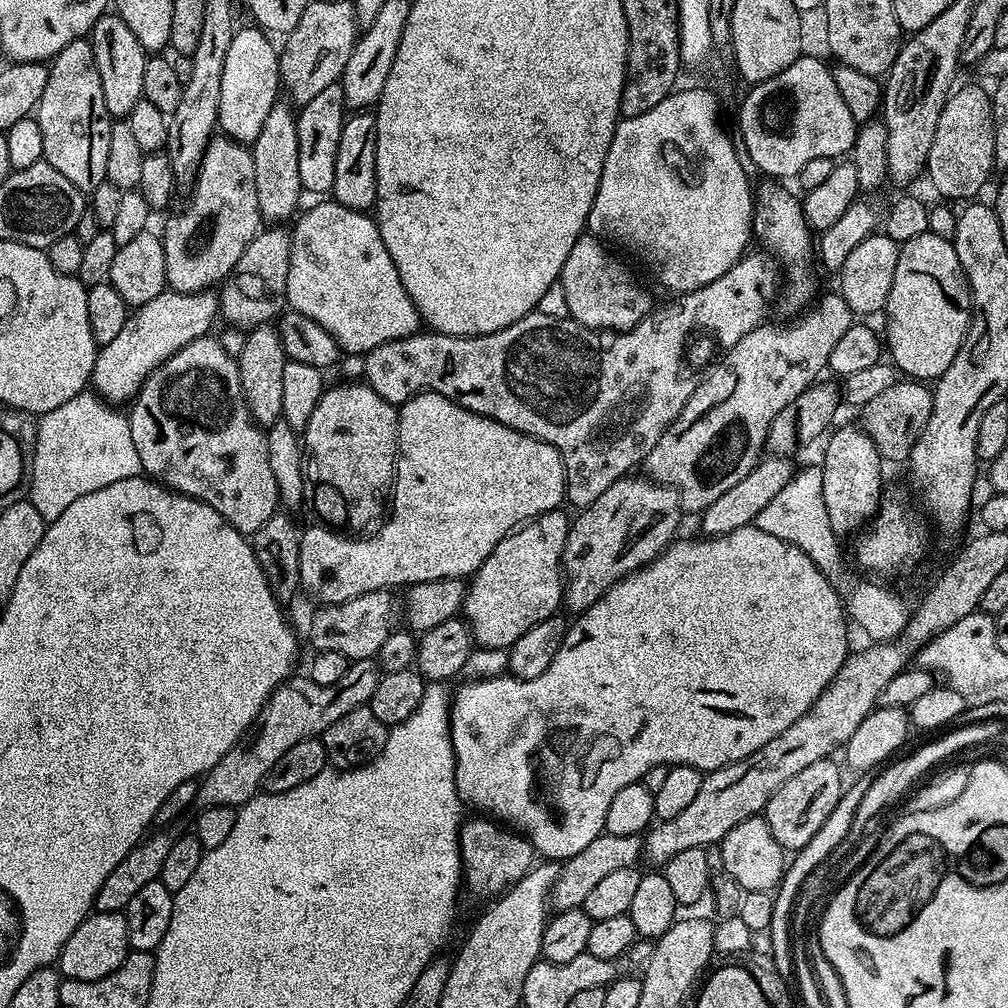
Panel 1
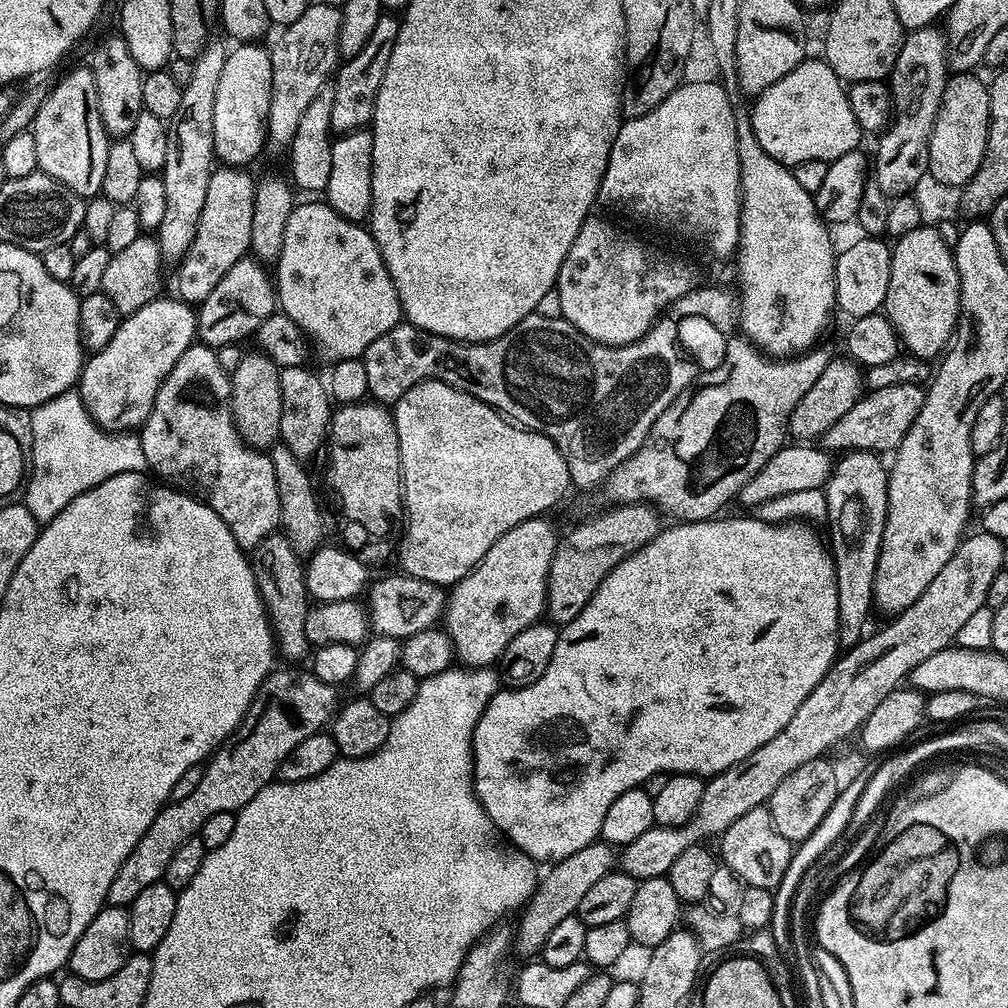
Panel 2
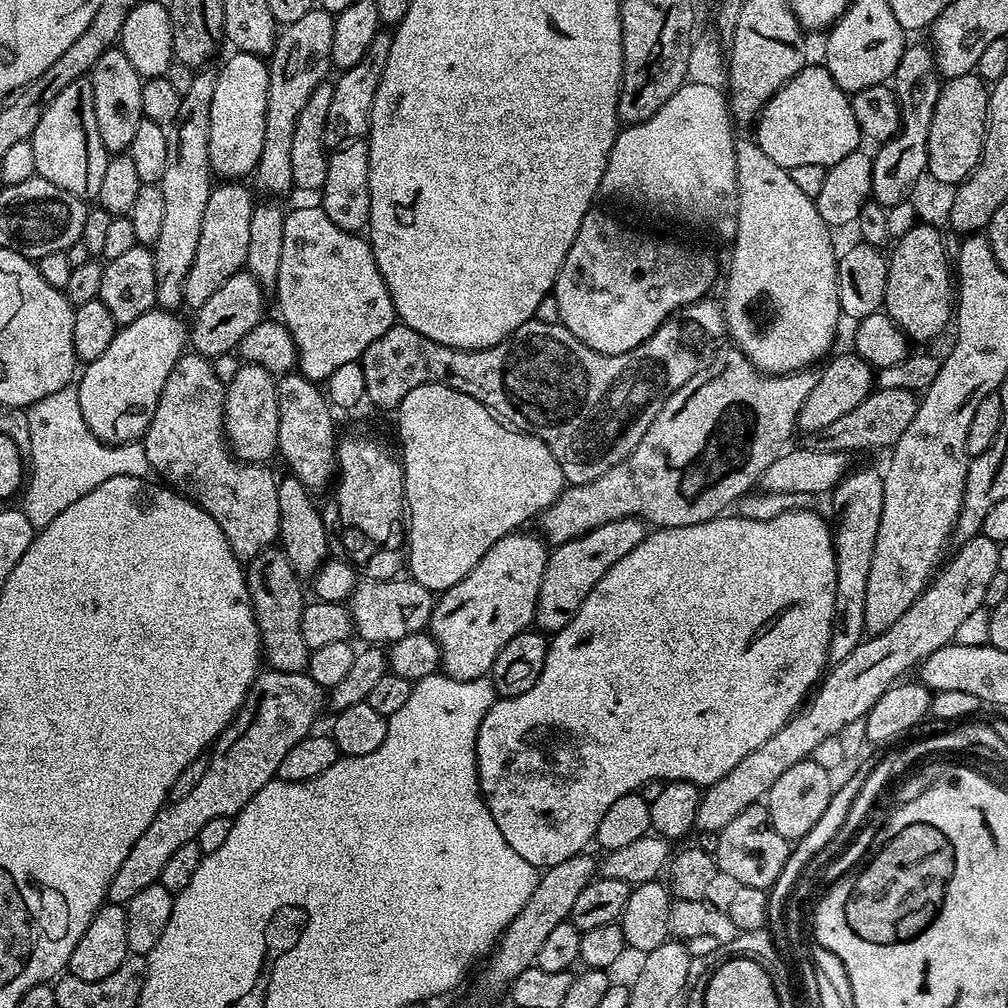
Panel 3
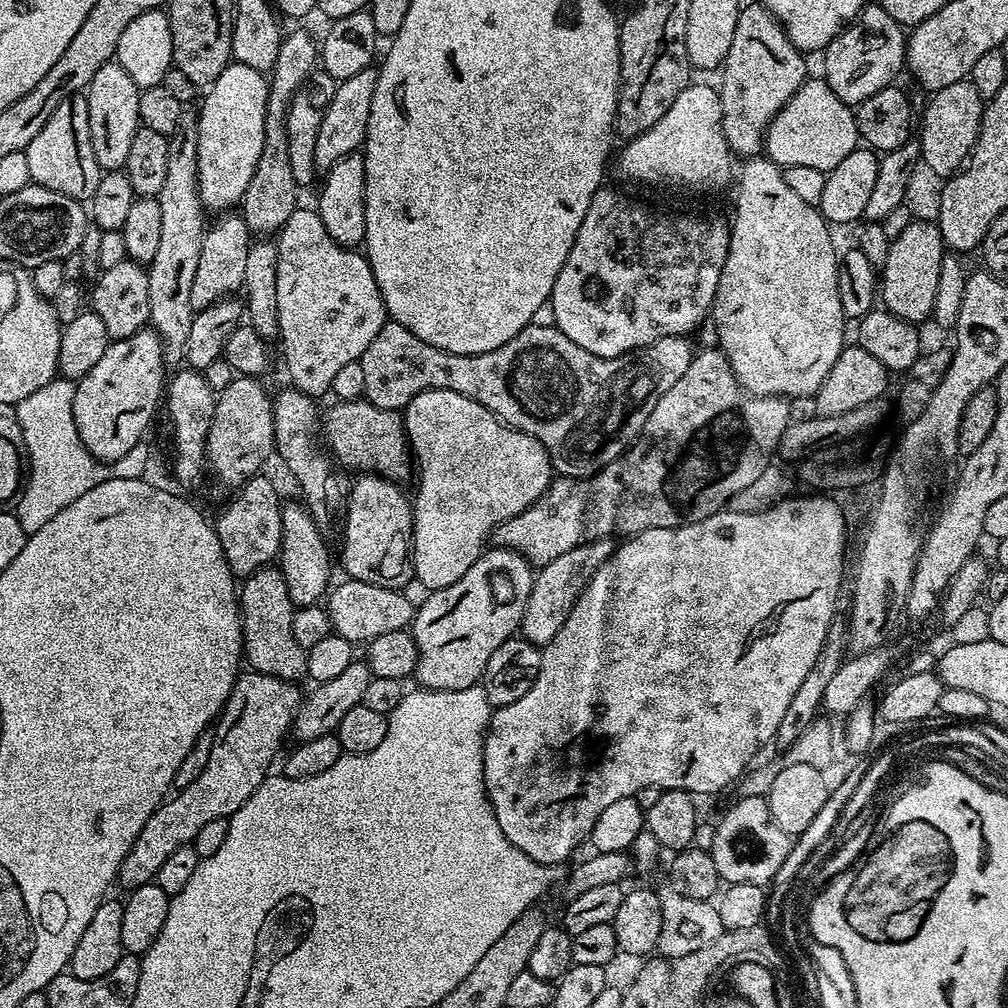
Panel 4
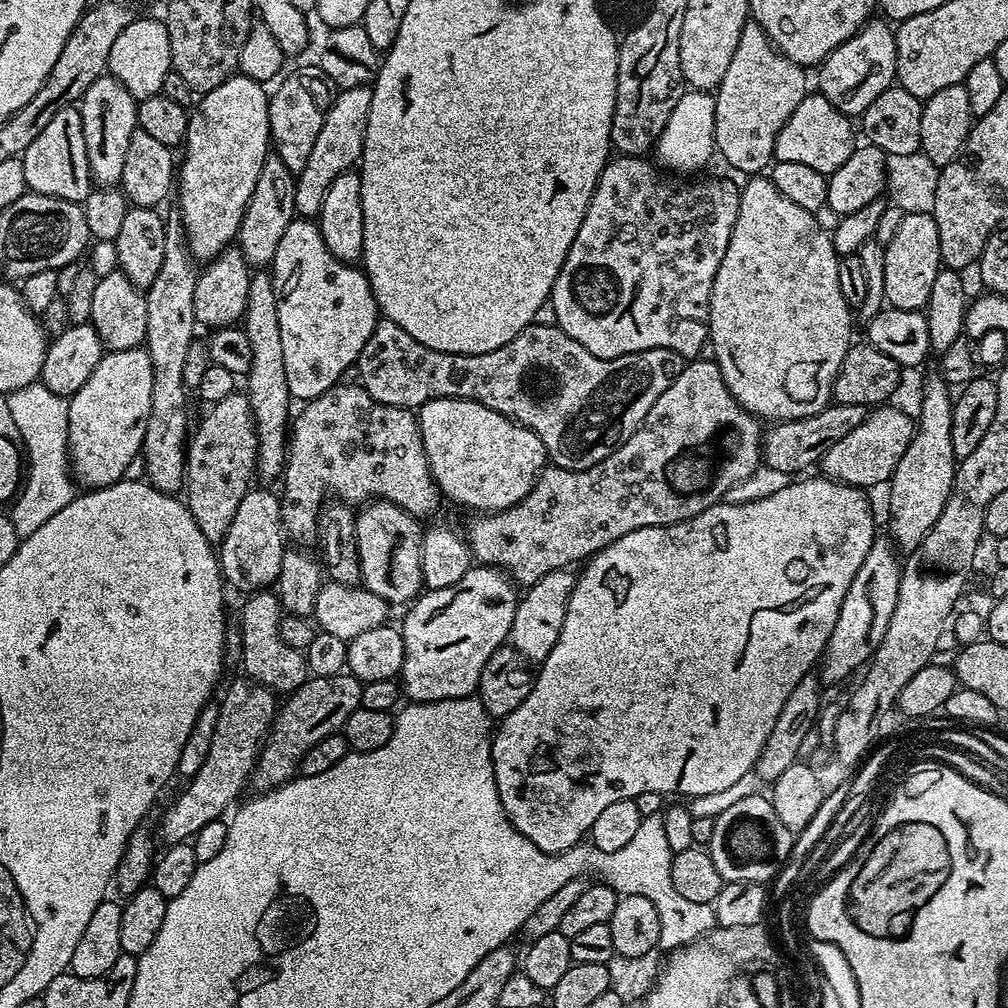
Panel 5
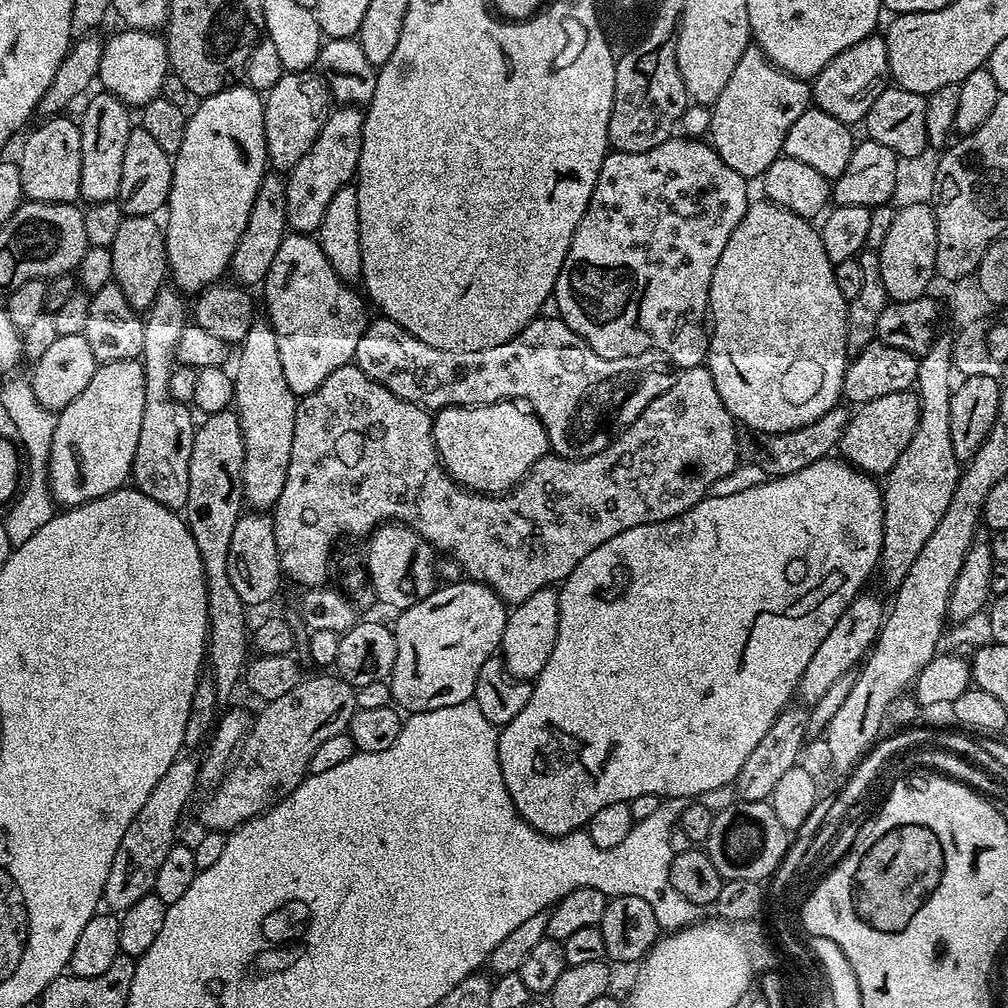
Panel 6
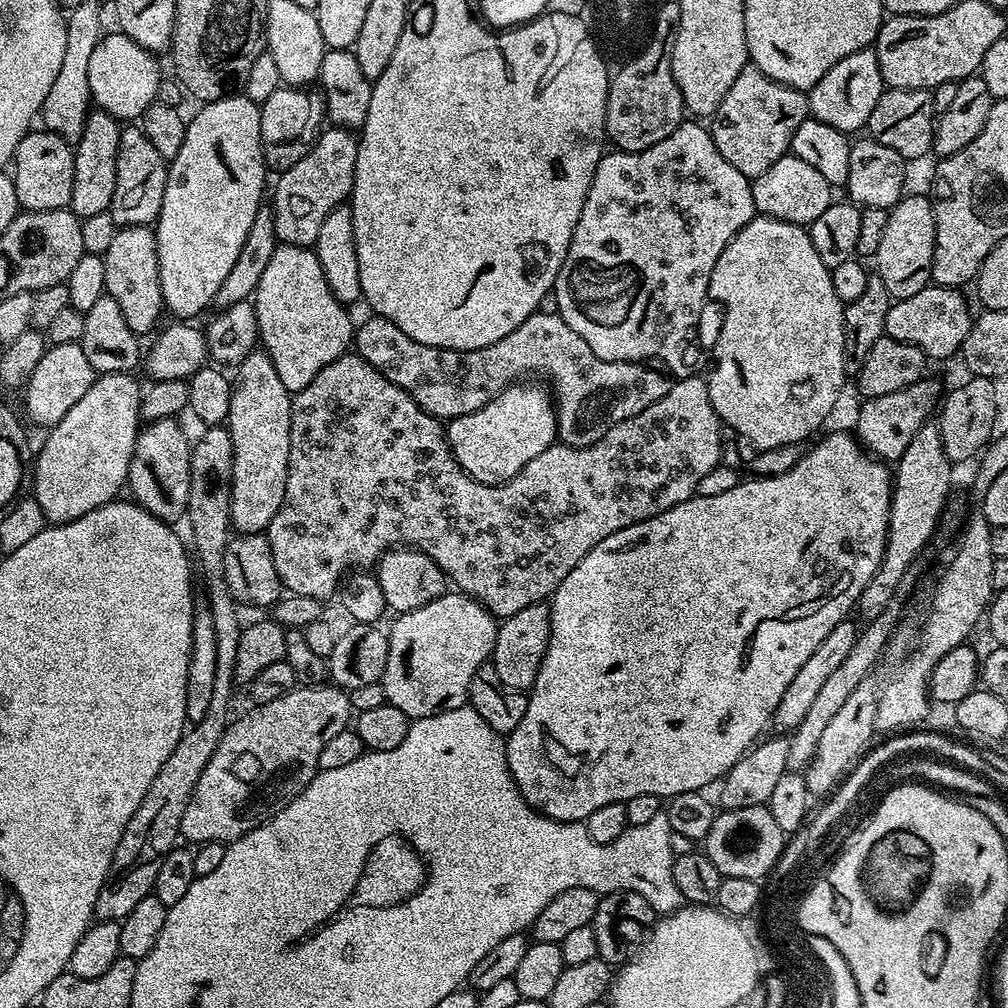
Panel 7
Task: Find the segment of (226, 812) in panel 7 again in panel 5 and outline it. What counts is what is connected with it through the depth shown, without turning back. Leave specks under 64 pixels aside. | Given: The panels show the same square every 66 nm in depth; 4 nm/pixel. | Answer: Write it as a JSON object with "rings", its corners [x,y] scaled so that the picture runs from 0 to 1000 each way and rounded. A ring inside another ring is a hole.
{"rings":[[[336,669],[329,672],[311,670],[298,684],[289,688],[286,694],[277,699],[270,725],[258,743],[258,751],[254,754],[254,765],[248,775],[254,784],[269,784],[286,777],[295,769],[298,754],[312,740],[312,736],[319,736],[327,728],[338,725],[345,709],[357,701],[360,678],[348,669]]]}

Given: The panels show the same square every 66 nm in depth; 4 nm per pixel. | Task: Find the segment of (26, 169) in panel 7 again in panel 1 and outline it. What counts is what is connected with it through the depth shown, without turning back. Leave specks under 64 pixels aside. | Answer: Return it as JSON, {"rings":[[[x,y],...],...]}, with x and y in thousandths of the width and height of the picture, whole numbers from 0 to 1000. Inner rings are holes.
{"rings":[[[86,39],[69,42],[69,46],[63,48],[51,61],[46,89],[42,89],[40,106],[36,108],[34,117],[38,125],[42,125],[42,149],[48,163],[54,165],[58,173],[69,177],[69,181],[80,190],[89,192],[93,189],[105,178],[105,152],[109,150],[109,129],[113,119],[105,107],[101,77],[97,77],[93,50]]]}

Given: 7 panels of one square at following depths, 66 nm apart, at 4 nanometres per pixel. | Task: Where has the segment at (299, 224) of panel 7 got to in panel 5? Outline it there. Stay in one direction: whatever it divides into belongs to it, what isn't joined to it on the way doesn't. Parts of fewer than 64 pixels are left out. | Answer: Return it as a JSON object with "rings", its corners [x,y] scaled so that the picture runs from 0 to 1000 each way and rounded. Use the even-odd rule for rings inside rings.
{"rings":[[[368,86],[339,87],[329,99],[327,109],[323,113],[323,121],[319,121],[319,129],[315,129],[315,138],[312,141],[312,149],[308,149],[308,157],[304,165],[294,175],[292,200],[295,211],[302,216],[316,215],[319,200],[323,196],[323,188],[327,188],[327,181],[335,177],[335,173],[352,168],[361,152],[363,137],[363,117],[367,117]]]}

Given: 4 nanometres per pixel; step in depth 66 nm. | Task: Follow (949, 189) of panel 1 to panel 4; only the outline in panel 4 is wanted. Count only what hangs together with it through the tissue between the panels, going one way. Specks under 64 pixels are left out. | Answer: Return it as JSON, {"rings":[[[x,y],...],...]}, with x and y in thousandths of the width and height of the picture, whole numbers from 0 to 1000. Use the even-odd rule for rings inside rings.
{"rings":[[[959,78],[945,81],[943,85],[935,85],[935,89],[924,92],[920,98],[917,116],[914,119],[912,116],[911,119],[913,159],[933,176],[946,175],[960,162],[960,156],[968,144],[978,102],[977,96],[972,95],[963,78]]]}

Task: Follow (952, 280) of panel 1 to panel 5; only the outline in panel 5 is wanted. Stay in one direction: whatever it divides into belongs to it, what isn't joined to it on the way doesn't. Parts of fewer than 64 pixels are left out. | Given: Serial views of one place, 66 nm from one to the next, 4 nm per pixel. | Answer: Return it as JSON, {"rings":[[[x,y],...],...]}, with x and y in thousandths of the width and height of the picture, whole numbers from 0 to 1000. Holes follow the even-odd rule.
{"rings":[[[898,211],[894,222],[891,223],[891,229],[887,231],[887,236],[883,236],[877,247],[878,299],[891,308],[912,310],[920,307],[923,284],[927,284],[927,276],[931,276],[935,265],[931,224],[925,211]]]}

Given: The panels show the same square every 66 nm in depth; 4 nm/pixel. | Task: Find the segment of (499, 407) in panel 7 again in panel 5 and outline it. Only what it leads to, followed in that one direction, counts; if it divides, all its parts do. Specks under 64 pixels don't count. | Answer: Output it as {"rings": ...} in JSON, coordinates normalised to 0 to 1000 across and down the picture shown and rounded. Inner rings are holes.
{"rings":[[[428,397],[415,406],[415,416],[419,442],[438,493],[469,504],[469,509],[497,508],[518,498],[542,463],[534,430],[469,397]]]}

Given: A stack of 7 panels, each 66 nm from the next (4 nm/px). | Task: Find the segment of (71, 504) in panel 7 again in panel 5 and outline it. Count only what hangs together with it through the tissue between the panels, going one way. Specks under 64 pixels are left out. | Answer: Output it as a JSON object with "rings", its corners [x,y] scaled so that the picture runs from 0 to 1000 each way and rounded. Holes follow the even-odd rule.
{"rings":[[[146,344],[104,348],[93,371],[85,375],[85,383],[67,397],[67,455],[76,481],[90,486],[124,475],[129,458],[140,451],[143,443],[145,415],[149,415],[149,391],[152,387],[153,371]]]}

